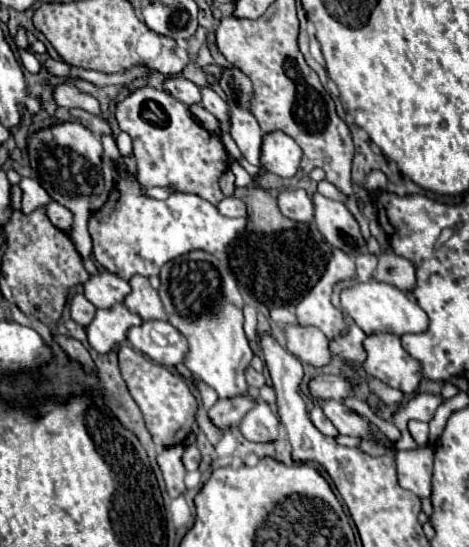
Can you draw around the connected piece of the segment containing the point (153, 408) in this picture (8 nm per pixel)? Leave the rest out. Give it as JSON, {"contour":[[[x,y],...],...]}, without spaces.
{"contour":[[[126,343],[120,345],[118,349],[118,367],[132,399],[136,401],[136,405],[144,415],[146,427],[156,447],[168,449],[174,445],[182,445],[190,429],[196,425],[196,411],[198,411],[198,401],[192,395],[190,385],[178,373],[168,371],[164,365],[152,363],[152,359],[148,359],[144,353],[136,353]]]}

